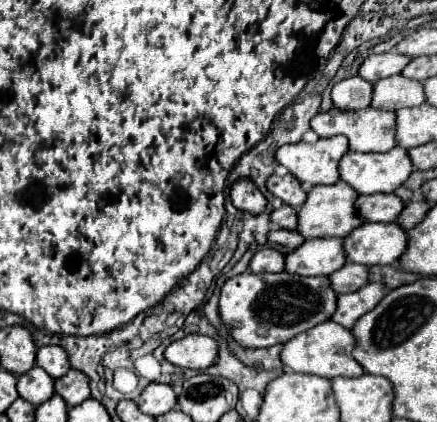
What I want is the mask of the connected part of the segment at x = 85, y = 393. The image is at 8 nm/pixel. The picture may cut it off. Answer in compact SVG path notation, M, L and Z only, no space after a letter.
M69 370L63 378L55 380L55 394L65 400L67 406L77 406L91 396L89 378L83 372Z

